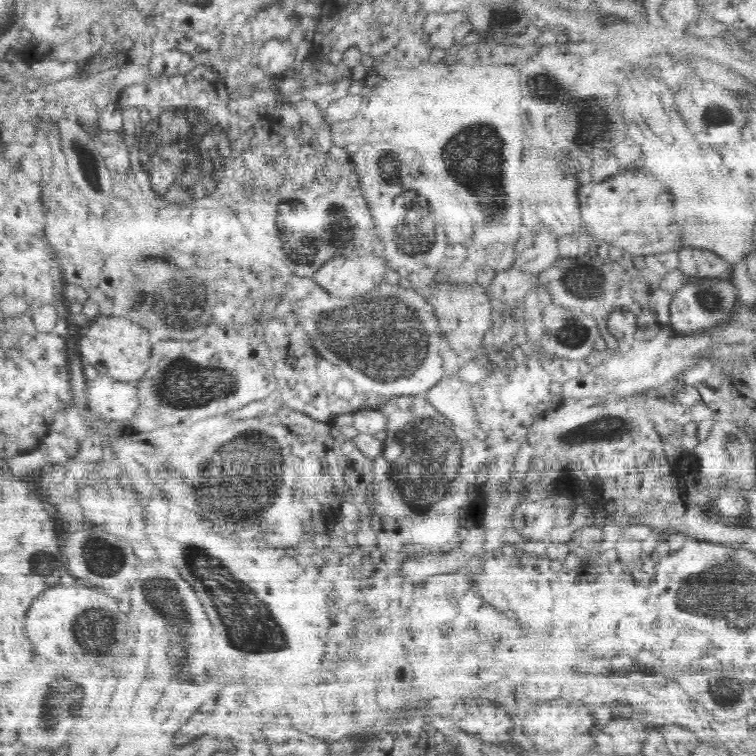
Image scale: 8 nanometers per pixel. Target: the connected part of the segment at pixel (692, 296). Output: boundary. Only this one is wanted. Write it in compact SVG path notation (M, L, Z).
M702 281L690 282L674 297L671 322L666 328L668 333L676 335L694 335L711 332L726 324L740 305L739 298L731 282Z

